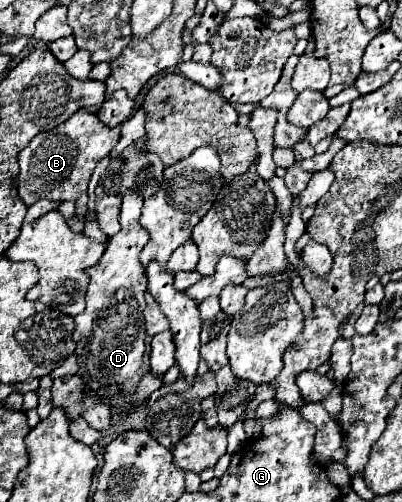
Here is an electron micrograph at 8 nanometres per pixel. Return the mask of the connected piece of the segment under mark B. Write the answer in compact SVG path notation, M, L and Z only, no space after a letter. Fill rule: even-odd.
M89 110L75 112L67 122L59 124L51 132L37 134L29 146L19 152L19 178L17 178L17 192L21 200L31 206L37 200L71 200L75 202L77 216L83 218L87 214L87 184L91 174L101 158L105 158L111 148L119 142L119 128L105 128L101 126L99 118Z

